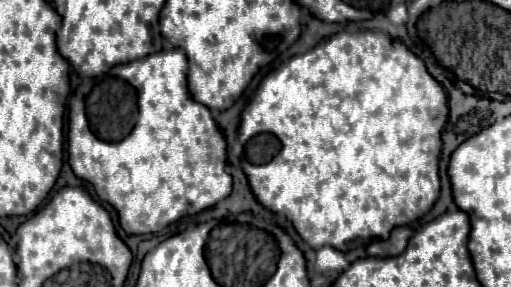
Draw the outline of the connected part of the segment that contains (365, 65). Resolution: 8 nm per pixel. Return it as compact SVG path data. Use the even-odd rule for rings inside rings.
M343 31L333 35L327 43L313 47L305 55L289 59L261 81L257 93L241 113L239 135L237 135L239 141L245 141L241 169L245 171L249 187L257 197L257 201L265 209L285 215L293 223L301 239L311 245L311 249L317 251L319 247L329 245L341 253L347 253L351 251L351 241L353 241L353 249L357 249L359 245L375 239L389 239L395 227L407 225L423 217L433 207L433 203L439 197L437 163L441 155L441 131L445 127L445 121L447 121L447 97L443 93L443 87L427 73L423 61L415 57L401 41L391 41L381 31L359 31L359 33Z

